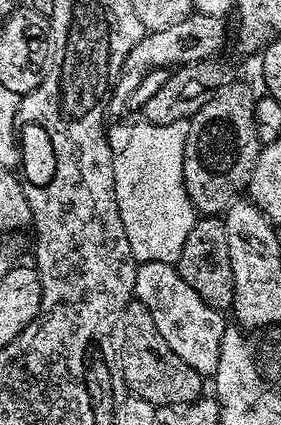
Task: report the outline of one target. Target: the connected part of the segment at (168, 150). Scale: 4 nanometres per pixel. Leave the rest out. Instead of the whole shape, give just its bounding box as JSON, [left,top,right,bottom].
[115,120,197,264]

